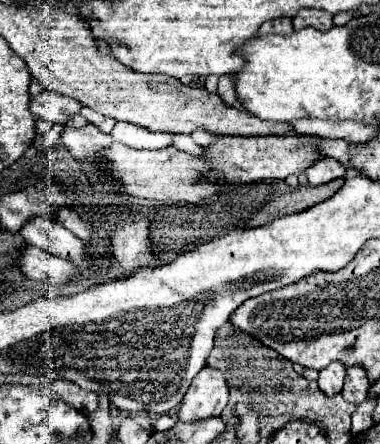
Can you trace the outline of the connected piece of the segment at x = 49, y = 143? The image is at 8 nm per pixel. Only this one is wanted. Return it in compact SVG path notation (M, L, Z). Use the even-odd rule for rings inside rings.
M53 125L51 131L47 135L42 135L37 142L39 150L55 149L59 143L59 133L61 133L61 125Z

